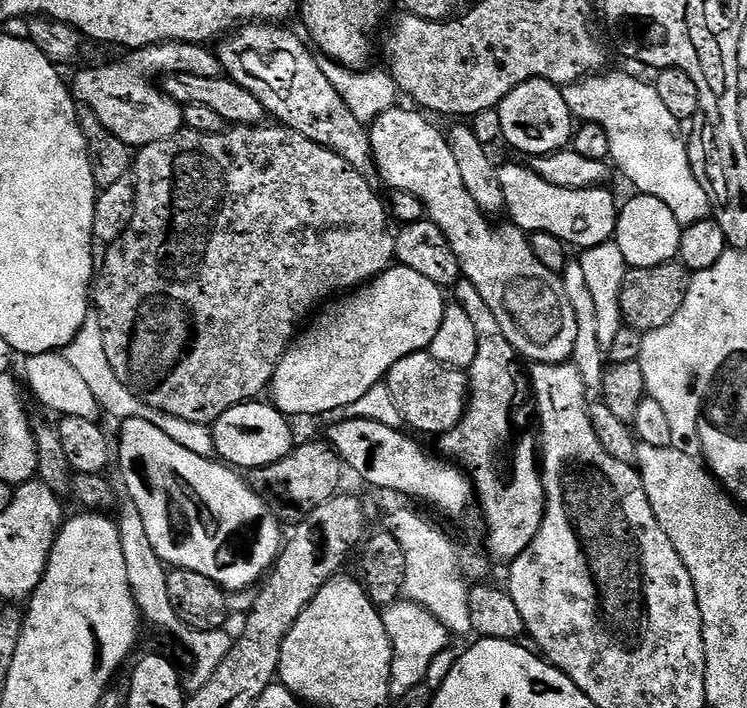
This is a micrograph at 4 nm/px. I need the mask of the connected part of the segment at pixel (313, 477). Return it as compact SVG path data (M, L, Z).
M308 440L305 444L297 443L291 452L270 466L251 469L246 479L258 495L264 497L265 504L277 513L285 512L288 516L303 518L322 506L329 498L337 495L340 488L340 455L332 445L320 440Z

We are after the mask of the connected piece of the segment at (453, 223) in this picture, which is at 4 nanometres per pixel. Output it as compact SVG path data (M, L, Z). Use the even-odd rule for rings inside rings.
M392 107L370 124L372 159L380 171L381 181L385 185L388 183L389 189L405 191L418 198L424 208L424 216L438 226L442 234L446 234L446 242L450 242L450 250L454 250L454 258L458 258L460 263L463 279L476 287L478 294L482 294L482 299L486 306L490 306L498 326L502 326L502 334L506 334L506 342L510 342L517 357L524 359L525 356L532 364L563 364L571 361L578 322L575 321L574 309L570 306L561 277L546 270L546 266L534 258L529 237L515 224L508 222L505 228L495 228L488 221L491 220L489 213L483 212L478 202L470 198L462 182L462 173L458 171L458 161L454 158L454 150L450 150L447 135L443 131L440 133L423 111L408 108Z

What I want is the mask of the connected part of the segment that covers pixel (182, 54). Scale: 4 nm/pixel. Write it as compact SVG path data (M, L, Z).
M169 40L133 49L124 62L86 68L70 80L70 91L77 103L90 106L103 128L131 148L141 148L150 142L162 142L184 128L183 107L170 99L150 80L154 75L165 76L170 72L199 72L202 78L223 75L219 57L199 44Z

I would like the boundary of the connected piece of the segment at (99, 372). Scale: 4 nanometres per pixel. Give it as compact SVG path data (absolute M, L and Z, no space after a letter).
M89 314L86 317L78 330L78 334L70 341L68 347L63 349L62 354L68 359L70 366L74 366L74 370L78 370L78 374L86 382L86 386L93 392L94 398L100 403L101 409L107 415L109 412L110 415L117 416L117 421L120 422L129 420L130 418L142 418L146 422L158 426L158 430L162 430L162 434L174 438L174 442L178 442L178 446L183 446L186 450L191 450L192 453L198 454L199 456L207 456L209 458L216 456L212 429L209 425L199 424L198 422L186 422L186 418L174 418L161 412L155 412L153 408L146 406L146 402L138 399L117 378L104 353L102 322L95 314Z

